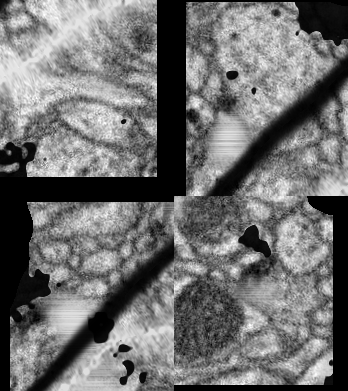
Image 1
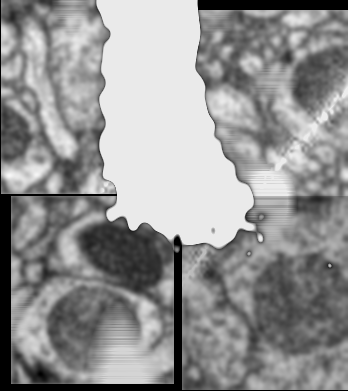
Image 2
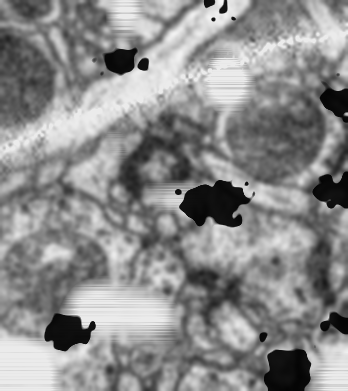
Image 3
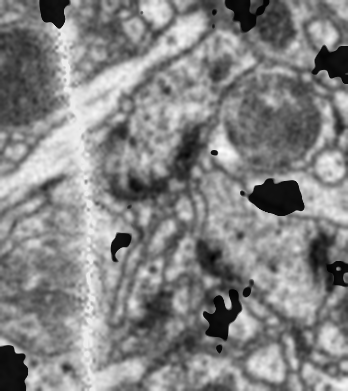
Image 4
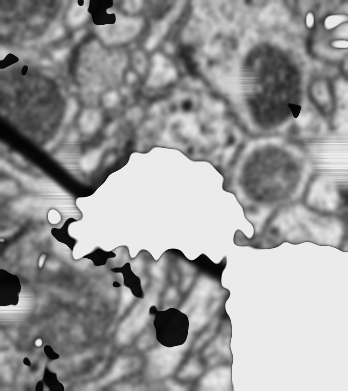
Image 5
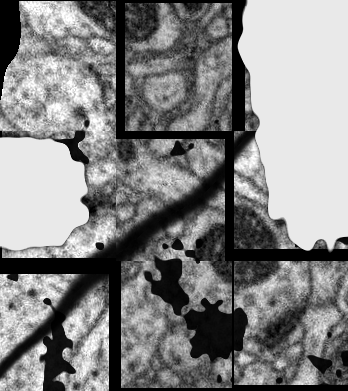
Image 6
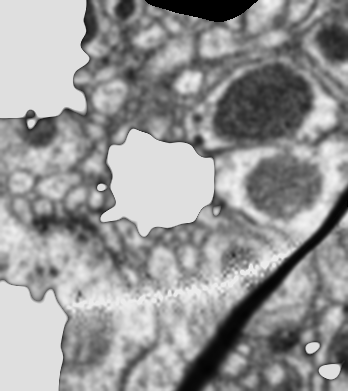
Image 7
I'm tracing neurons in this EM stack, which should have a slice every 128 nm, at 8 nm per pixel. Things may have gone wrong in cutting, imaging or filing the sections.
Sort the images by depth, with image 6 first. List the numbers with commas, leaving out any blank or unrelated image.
6, 7, 2, 3, 4, 5, 1

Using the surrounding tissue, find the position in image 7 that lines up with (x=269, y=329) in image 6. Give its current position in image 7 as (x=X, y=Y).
(x=276, y=323)

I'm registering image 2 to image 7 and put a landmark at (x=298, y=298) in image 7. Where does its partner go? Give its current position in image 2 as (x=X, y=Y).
(x=67, y=79)

